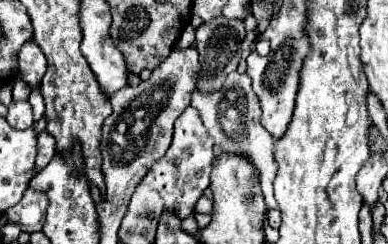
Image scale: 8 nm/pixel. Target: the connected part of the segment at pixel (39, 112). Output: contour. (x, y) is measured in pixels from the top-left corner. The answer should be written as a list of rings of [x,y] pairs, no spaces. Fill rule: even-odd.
[[[36,87],[36,89],[32,89],[32,93],[30,93],[28,101],[30,101],[30,105],[32,105],[32,111],[34,111],[34,119],[38,121],[38,119],[43,118],[45,104],[40,89],[38,89],[38,87]]]

